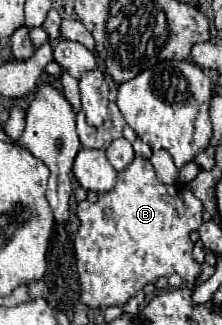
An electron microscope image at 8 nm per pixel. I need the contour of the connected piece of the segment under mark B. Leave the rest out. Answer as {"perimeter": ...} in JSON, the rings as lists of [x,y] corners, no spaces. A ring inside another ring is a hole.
{"perimeter":[[[136,157],[130,167],[118,173],[118,183],[112,191],[98,197],[96,203],[84,199],[78,203],[76,215],[80,229],[74,235],[76,271],[80,277],[80,301],[90,309],[104,309],[110,305],[124,305],[144,285],[154,283],[162,275],[178,273],[186,283],[194,283],[200,275],[200,265],[192,259],[190,233],[196,231],[202,221],[204,205],[186,185],[164,185],[156,179],[154,167],[148,159]]]}

